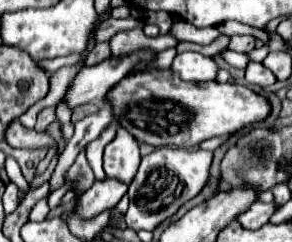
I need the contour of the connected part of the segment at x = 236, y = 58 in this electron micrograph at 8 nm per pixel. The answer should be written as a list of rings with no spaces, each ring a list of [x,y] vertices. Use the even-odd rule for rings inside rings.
[[[229,49],[223,51],[222,58],[229,65],[236,67],[237,69],[245,69],[249,63],[249,58],[246,53],[238,53]]]

